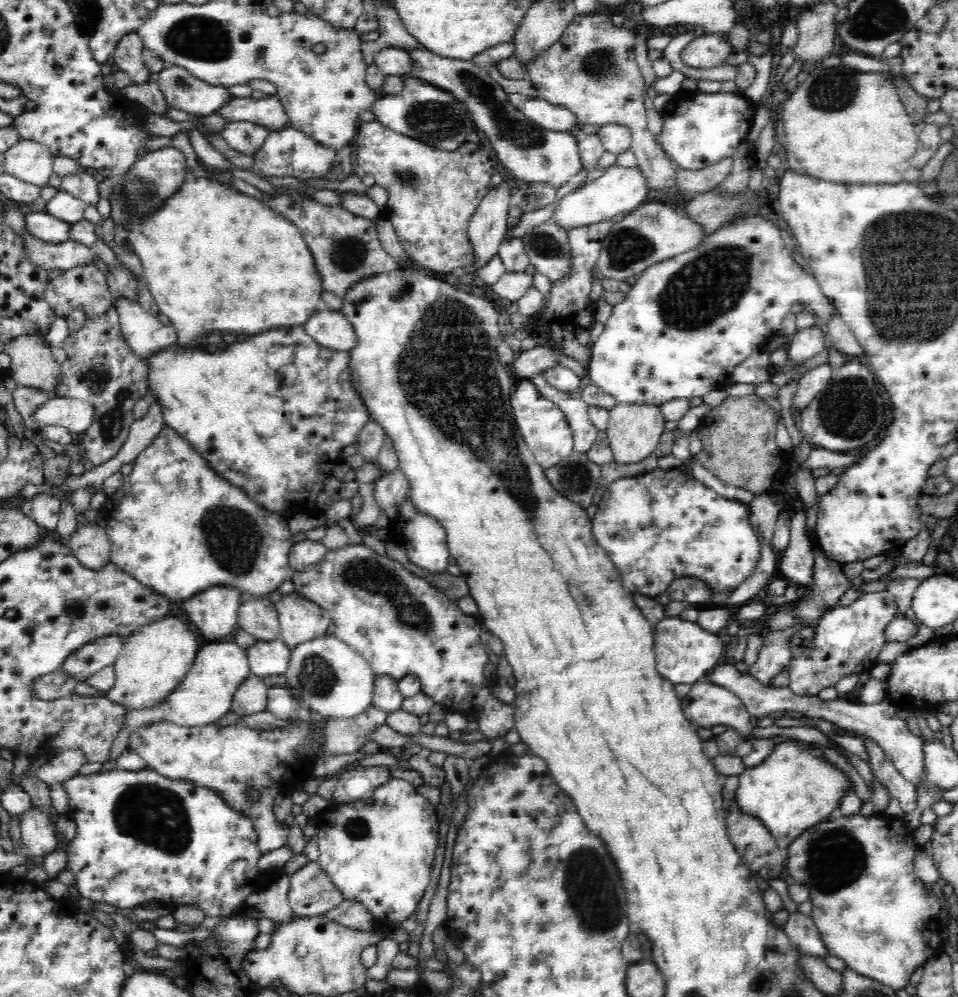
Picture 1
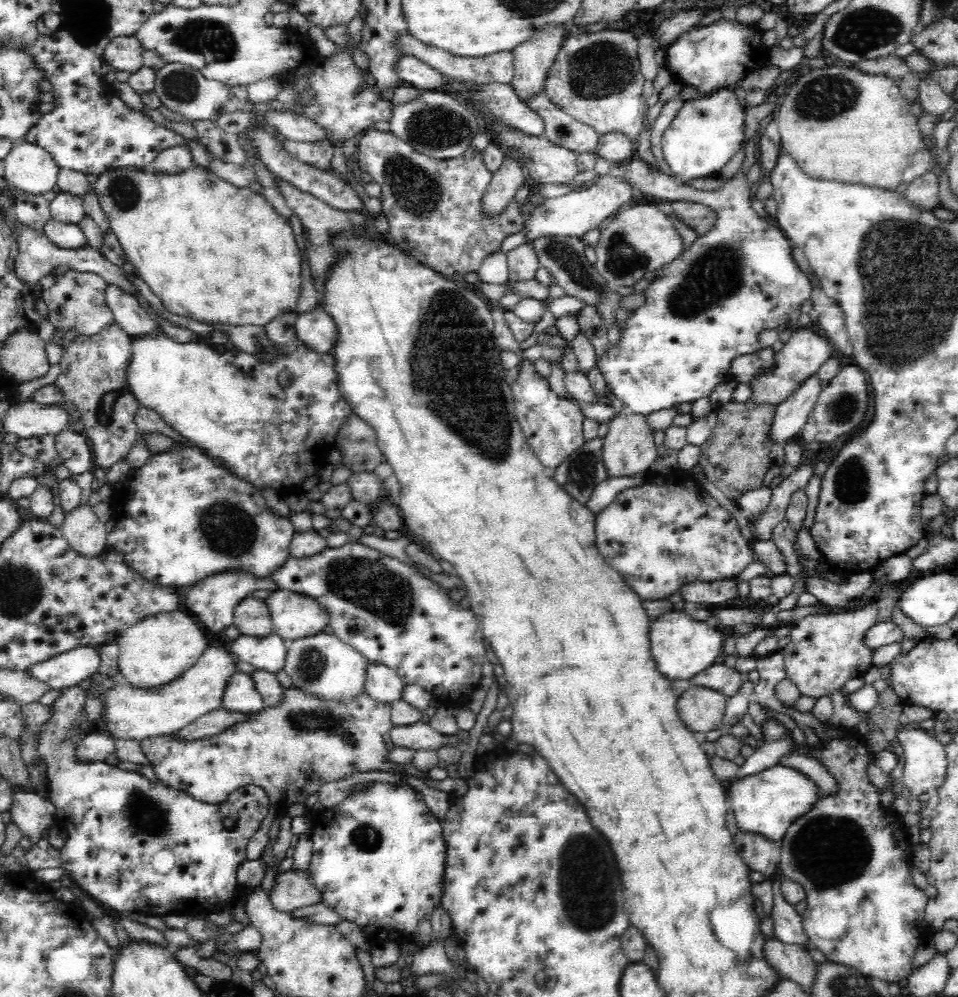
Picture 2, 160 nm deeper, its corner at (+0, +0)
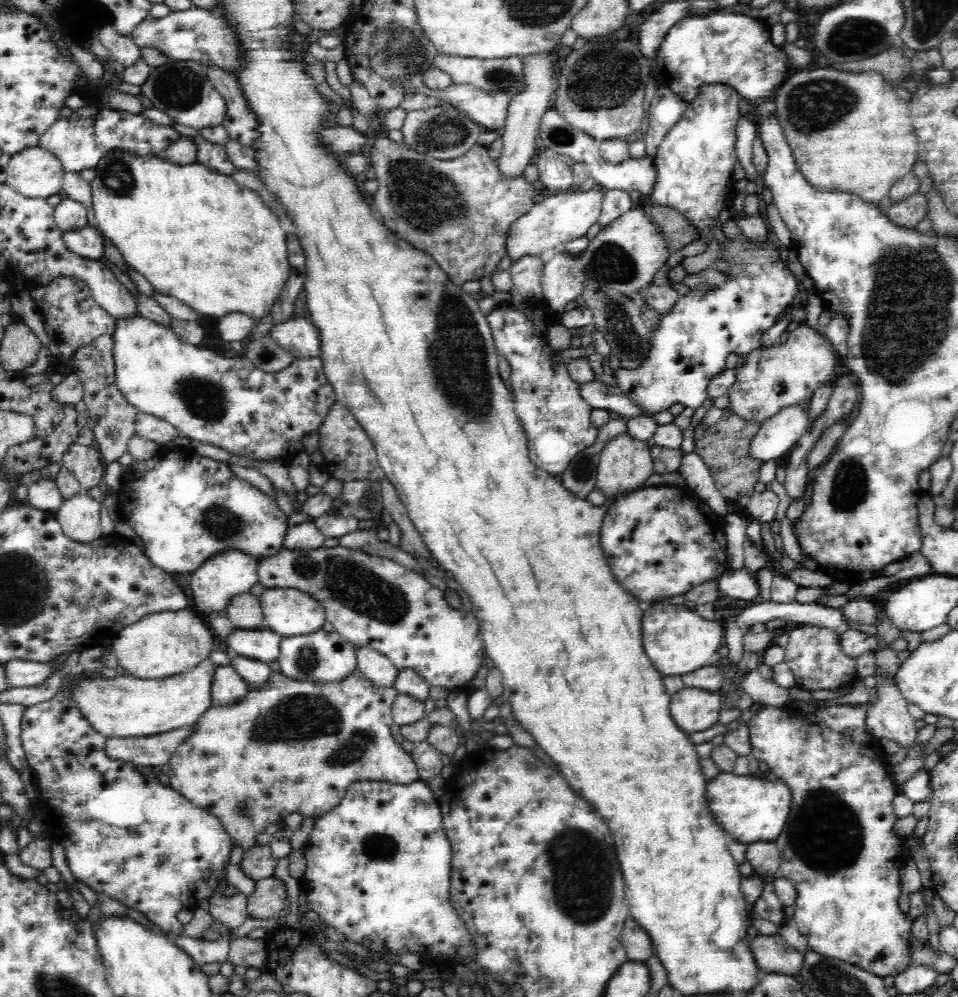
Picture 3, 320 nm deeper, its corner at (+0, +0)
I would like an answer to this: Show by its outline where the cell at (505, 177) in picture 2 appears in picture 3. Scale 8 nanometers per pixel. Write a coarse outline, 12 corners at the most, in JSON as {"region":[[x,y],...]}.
{"region":[[548,52],[523,57],[525,82],[509,99],[504,177],[531,162],[553,90]]}

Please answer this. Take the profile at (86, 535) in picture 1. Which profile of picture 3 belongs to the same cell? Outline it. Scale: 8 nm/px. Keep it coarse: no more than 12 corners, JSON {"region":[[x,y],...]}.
{"region":[[78,490],[54,512],[64,534],[92,542],[101,500]]}

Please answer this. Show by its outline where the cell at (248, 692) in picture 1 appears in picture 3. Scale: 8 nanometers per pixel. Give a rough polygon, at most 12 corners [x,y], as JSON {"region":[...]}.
{"region":[[230,665],[212,678],[211,704],[236,705],[247,682]]}

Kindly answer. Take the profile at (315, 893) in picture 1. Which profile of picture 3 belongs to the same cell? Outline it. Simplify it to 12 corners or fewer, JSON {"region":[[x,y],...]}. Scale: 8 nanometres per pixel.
{"region":[[274,876],[254,881],[246,919],[278,916],[286,885]]}

